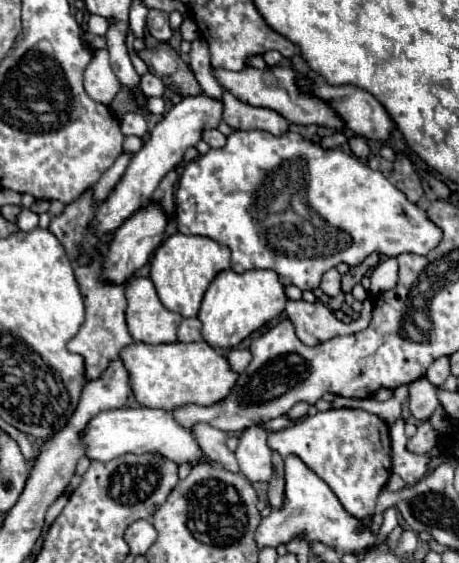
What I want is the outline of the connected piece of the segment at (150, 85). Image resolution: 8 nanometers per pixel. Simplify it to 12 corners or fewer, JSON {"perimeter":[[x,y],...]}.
{"perimeter":[[146,73],[140,89],[146,97],[162,97],[166,85],[160,77]]}

